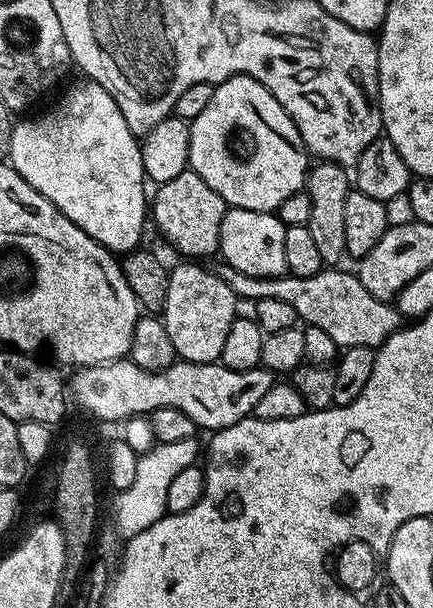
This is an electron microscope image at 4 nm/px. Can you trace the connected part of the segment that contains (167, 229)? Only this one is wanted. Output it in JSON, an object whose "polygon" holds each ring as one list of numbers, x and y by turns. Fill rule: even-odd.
{"polygon":[[186,171,172,178,172,182,157,185,152,196,152,224,158,227,158,232,178,252,183,252,186,258,202,258,198,256,219,255,220,226,227,210,227,204,200,178,200,174]]}

